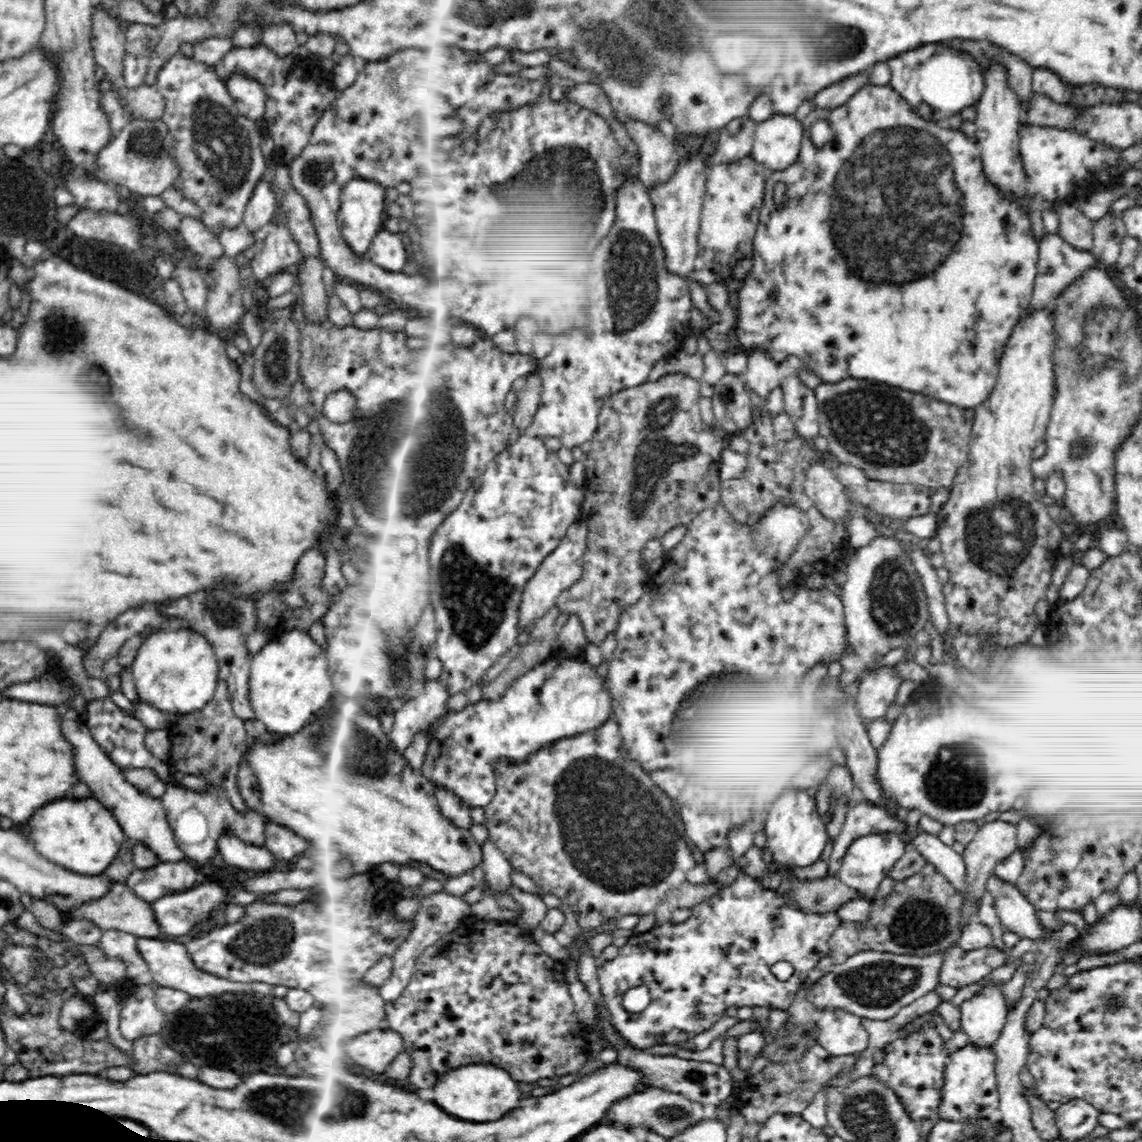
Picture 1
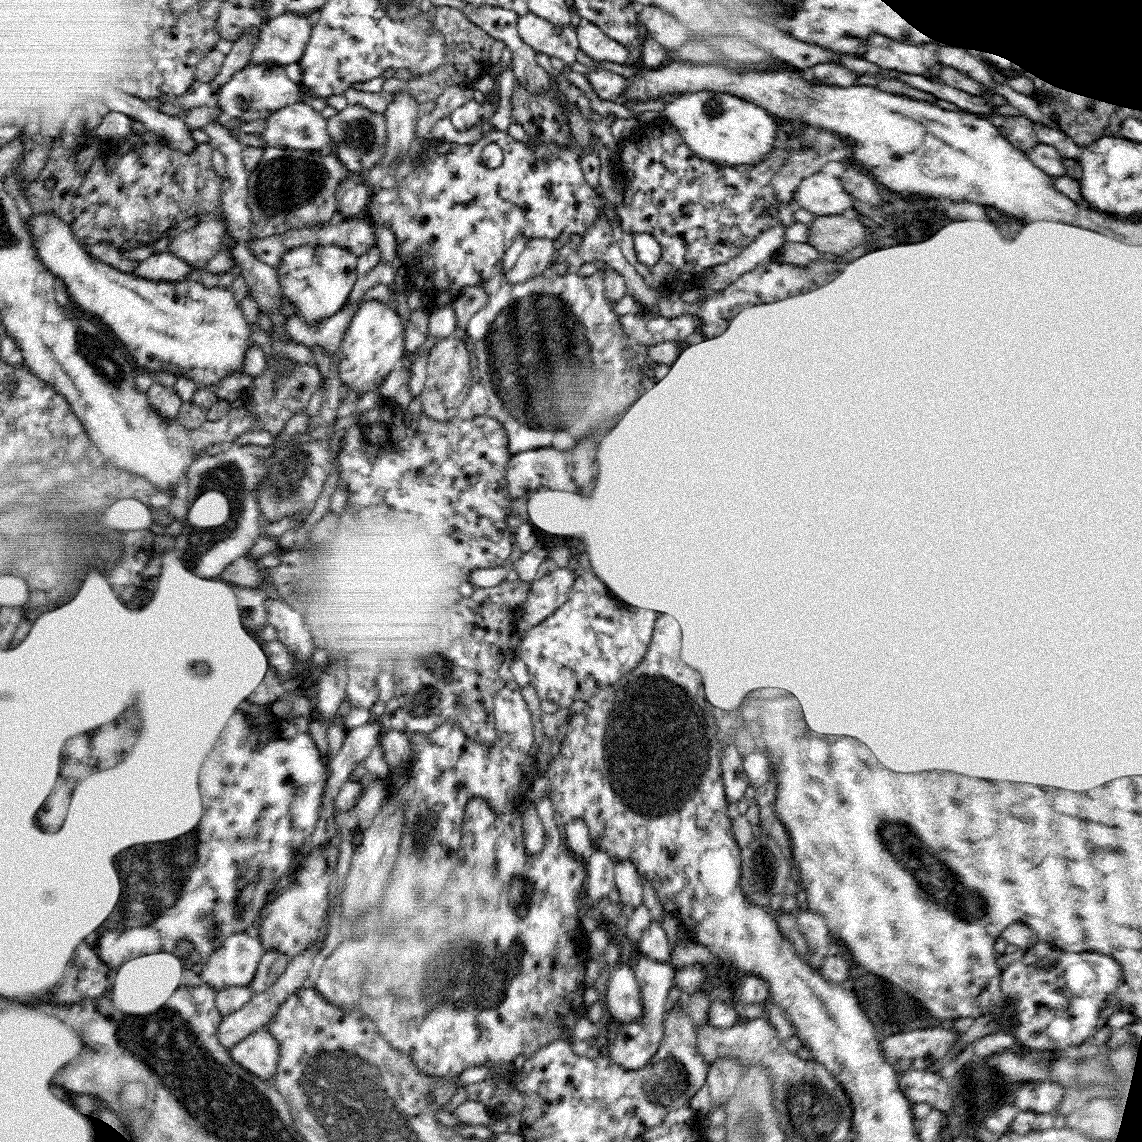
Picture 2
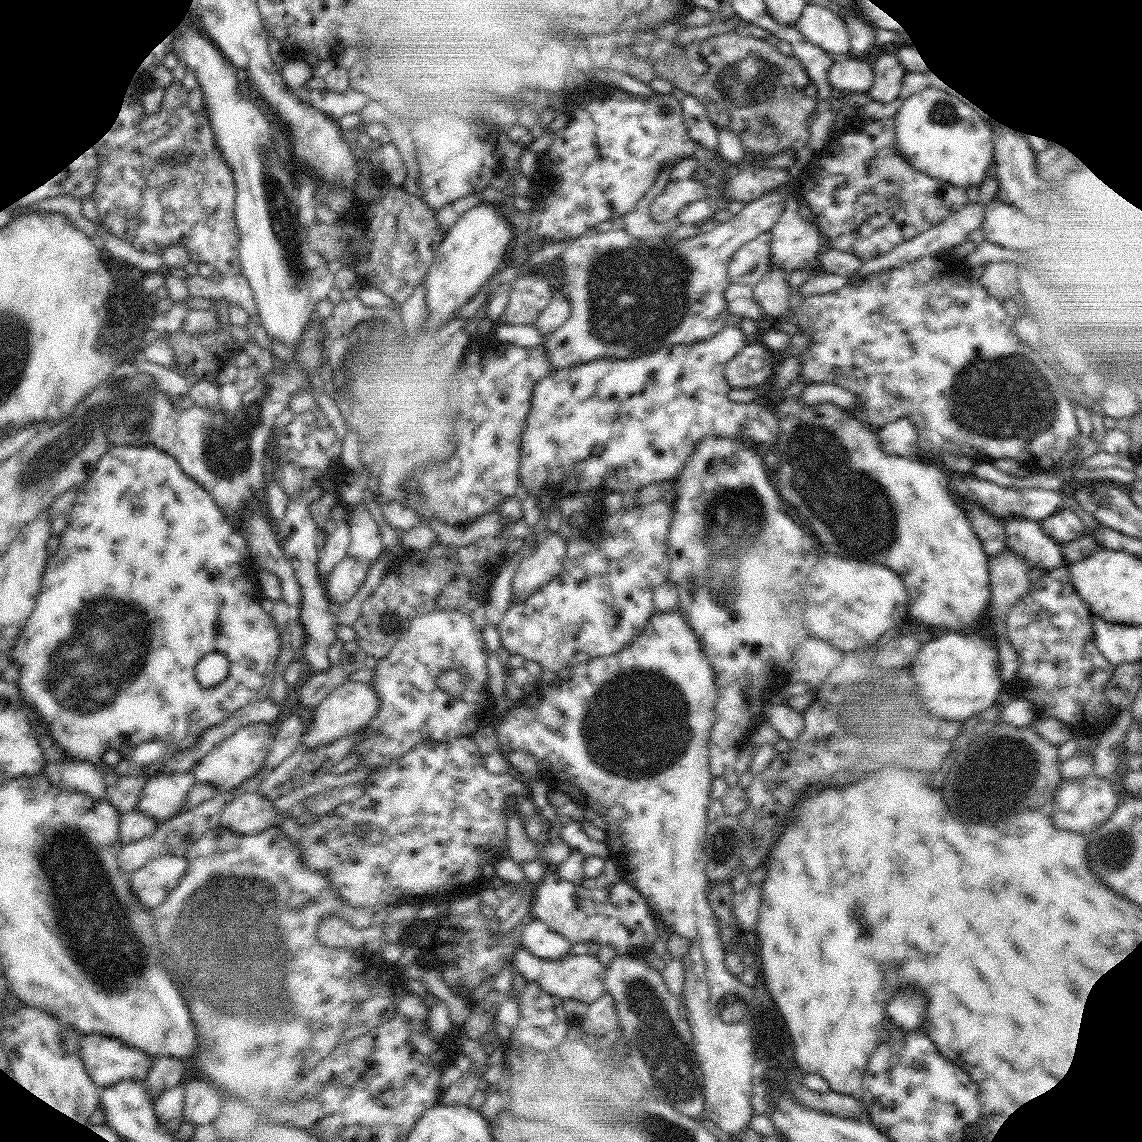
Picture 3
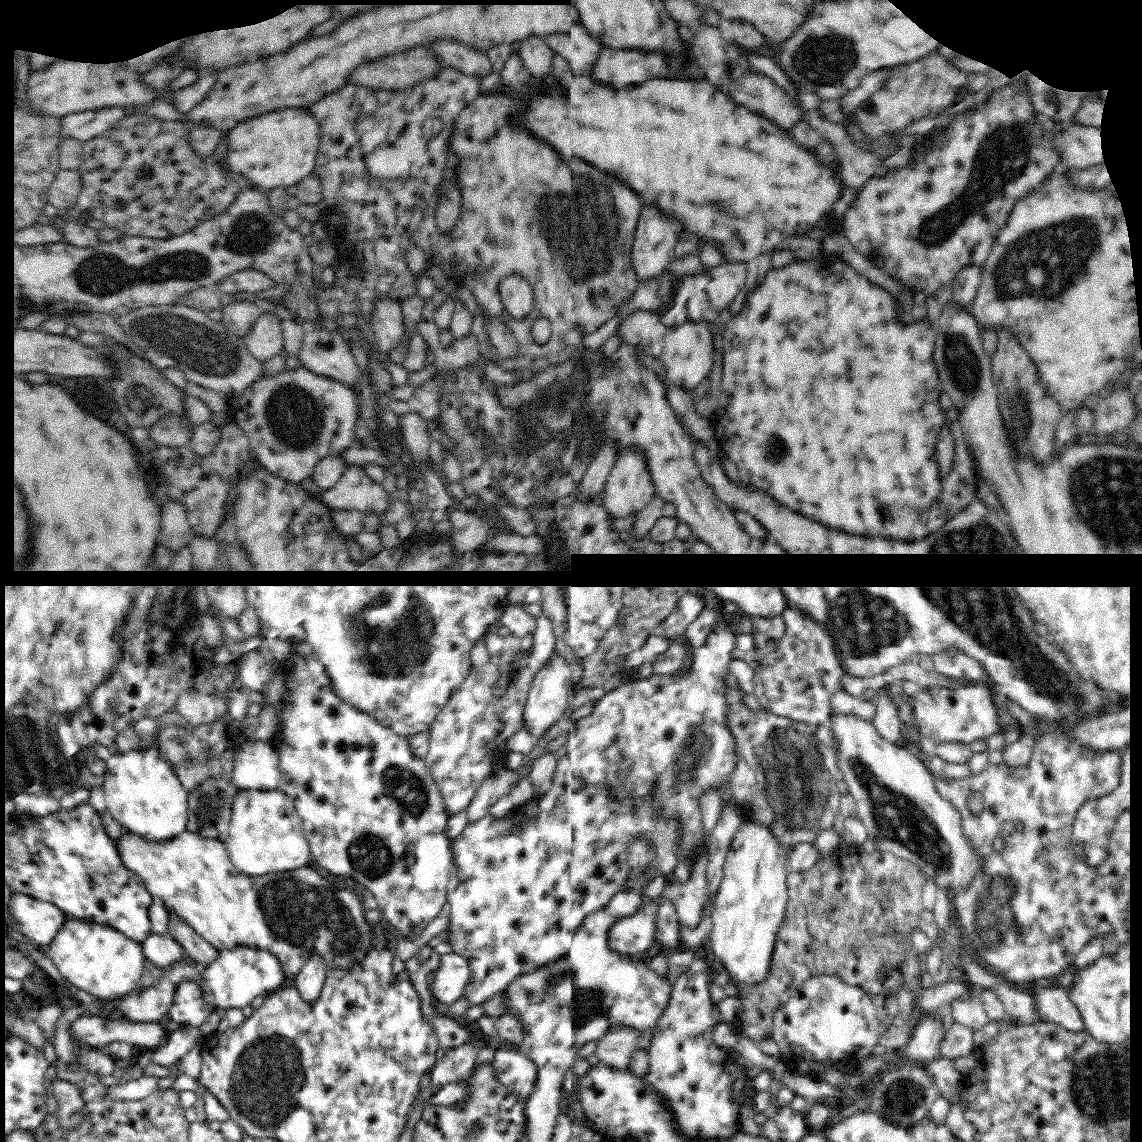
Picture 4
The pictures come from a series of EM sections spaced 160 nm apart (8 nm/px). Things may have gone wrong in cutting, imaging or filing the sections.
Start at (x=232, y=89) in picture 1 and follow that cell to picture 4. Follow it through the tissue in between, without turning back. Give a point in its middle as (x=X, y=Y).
(x=252, y=281)

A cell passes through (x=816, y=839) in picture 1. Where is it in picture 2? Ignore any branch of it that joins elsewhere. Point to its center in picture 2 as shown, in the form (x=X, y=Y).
(x=372, y=345)

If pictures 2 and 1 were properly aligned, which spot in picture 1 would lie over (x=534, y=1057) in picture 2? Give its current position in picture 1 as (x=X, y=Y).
(x=456, y=156)

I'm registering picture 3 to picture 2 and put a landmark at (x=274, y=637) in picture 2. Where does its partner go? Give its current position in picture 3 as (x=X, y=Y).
(x=288, y=503)

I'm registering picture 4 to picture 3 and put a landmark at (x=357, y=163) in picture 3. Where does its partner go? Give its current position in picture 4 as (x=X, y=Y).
(x=904, y=964)

